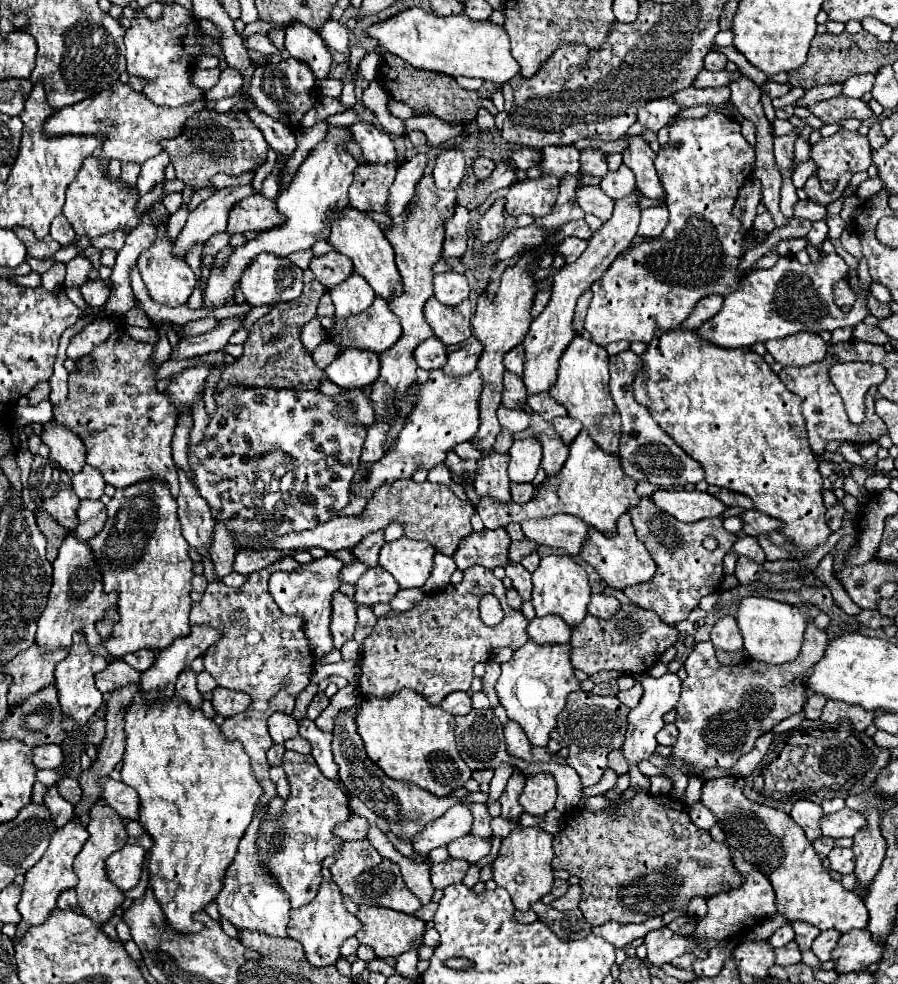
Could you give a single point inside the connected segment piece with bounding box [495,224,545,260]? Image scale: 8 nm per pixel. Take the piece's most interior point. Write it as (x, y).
(519, 239)

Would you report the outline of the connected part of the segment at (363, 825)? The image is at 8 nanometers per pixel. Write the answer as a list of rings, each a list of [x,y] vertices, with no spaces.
[[[349,816],[347,822],[335,828],[335,834],[341,836],[343,840],[365,840],[367,832],[369,832],[369,822],[361,816]]]

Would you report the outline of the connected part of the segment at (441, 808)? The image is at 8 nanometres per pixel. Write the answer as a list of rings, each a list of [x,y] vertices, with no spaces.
[[[337,714],[335,716],[335,728],[333,728],[333,756],[335,756],[335,762],[339,766],[339,776],[341,780],[345,782],[347,790],[355,796],[359,796],[369,810],[373,810],[377,816],[385,818],[389,822],[389,828],[391,832],[403,840],[403,842],[413,842],[413,838],[433,820],[437,820],[439,816],[443,816],[447,812],[447,808],[451,808],[453,804],[457,802],[471,803],[479,802],[486,804],[488,796],[481,791],[468,793],[468,795],[461,800],[454,797],[438,797],[423,788],[415,788],[413,784],[403,784],[403,782],[397,782],[389,776],[385,776],[381,772],[381,768],[377,768],[369,756],[365,754],[365,748],[363,748],[363,742],[357,734],[357,728],[355,728],[355,720],[349,718],[349,716],[341,716]]]

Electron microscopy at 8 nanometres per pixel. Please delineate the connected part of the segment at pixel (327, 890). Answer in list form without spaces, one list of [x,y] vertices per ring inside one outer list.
[[[323,882],[321,888],[319,888],[319,894],[315,896],[315,900],[311,904],[297,908],[297,910],[291,910],[291,920],[289,920],[289,926],[287,926],[289,938],[299,940],[305,948],[307,960],[313,966],[319,966],[319,968],[335,964],[341,956],[339,954],[341,944],[347,938],[355,936],[359,930],[361,930],[361,924],[351,912],[347,912],[347,908],[343,904],[343,896],[341,896],[335,882]]]

